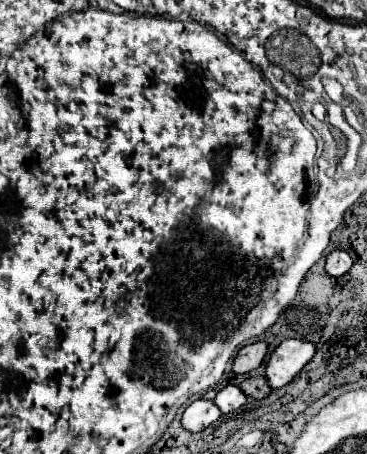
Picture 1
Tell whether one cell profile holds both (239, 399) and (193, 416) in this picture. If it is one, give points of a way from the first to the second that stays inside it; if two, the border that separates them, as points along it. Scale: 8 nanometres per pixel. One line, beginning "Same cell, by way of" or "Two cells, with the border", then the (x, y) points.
Two cells, with the border (213, 401), (216, 404), (216, 407), (221, 411), (221, 414)

